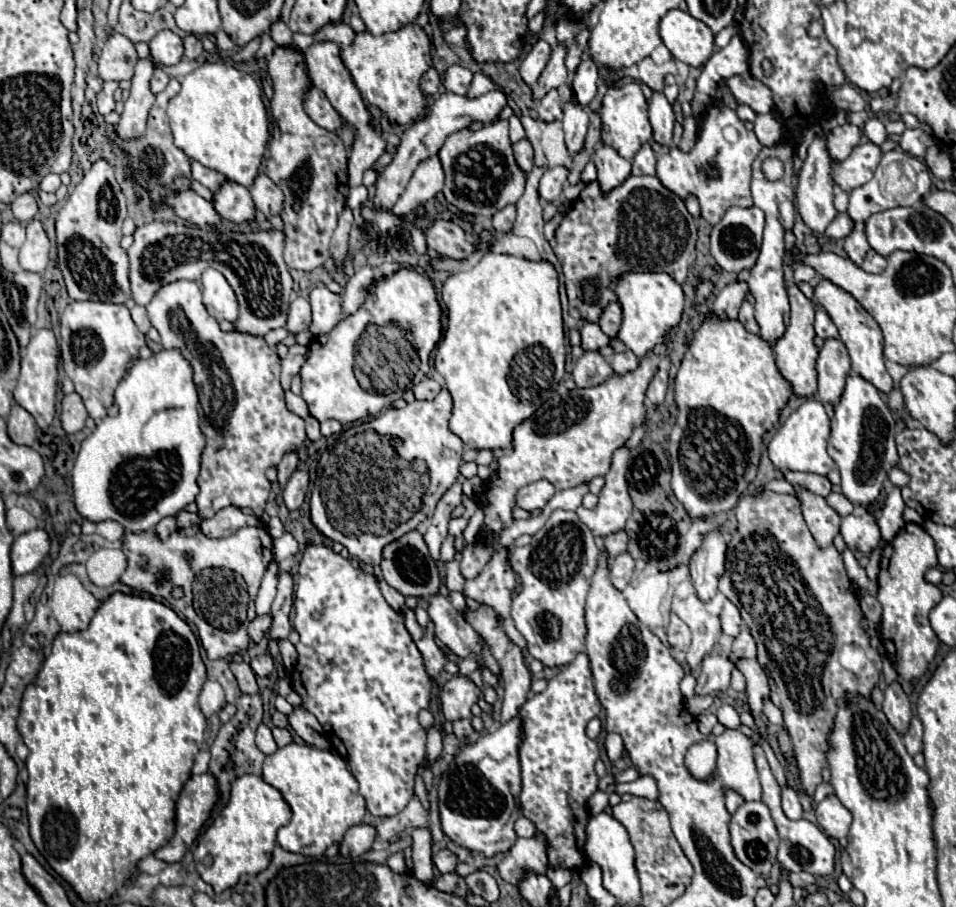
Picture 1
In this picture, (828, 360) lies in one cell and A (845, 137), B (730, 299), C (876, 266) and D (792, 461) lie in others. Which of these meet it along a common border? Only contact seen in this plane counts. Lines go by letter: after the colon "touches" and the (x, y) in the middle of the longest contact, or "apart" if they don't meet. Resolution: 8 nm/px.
A: apart
B: apart
C: apart
D: touches (822, 402)

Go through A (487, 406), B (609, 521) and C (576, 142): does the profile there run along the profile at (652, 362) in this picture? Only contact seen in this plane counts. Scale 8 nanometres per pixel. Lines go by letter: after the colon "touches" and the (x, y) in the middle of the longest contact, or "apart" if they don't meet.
A: touches (520, 424)
B: touches (611, 459)
C: apart

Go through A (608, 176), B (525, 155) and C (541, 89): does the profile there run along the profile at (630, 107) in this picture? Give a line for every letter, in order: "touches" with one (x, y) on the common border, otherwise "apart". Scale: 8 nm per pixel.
A: touches (616, 152)
B: apart
C: apart

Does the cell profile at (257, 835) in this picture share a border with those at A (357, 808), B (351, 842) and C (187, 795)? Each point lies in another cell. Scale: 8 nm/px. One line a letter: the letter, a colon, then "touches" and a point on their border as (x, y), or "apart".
A: touches (285, 800)
B: apart
C: touches (199, 834)

